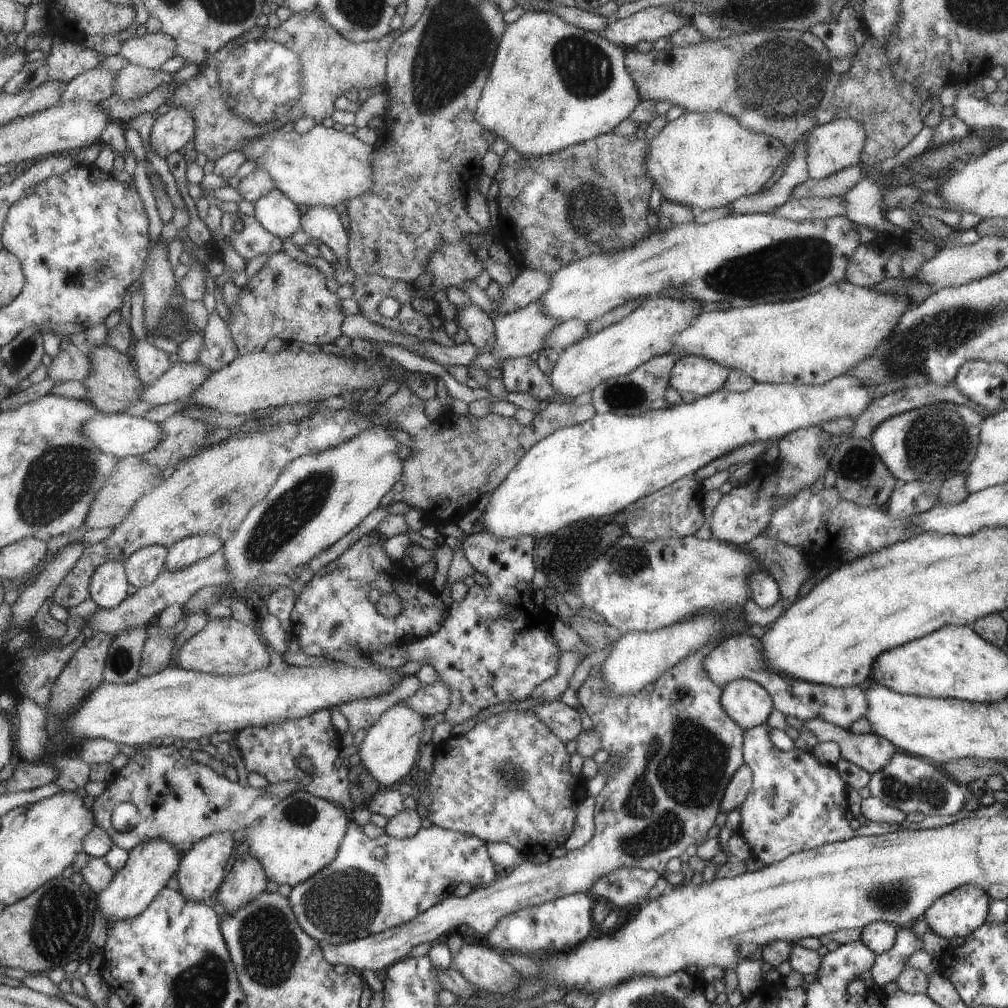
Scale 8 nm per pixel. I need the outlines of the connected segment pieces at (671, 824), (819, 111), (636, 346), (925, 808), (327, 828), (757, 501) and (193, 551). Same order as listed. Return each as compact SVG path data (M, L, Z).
M715 638L711 644L685 656L667 668L653 683L653 690L639 690L633 696L605 696L603 682L599 680L599 665L591 666L585 680L577 685L576 698L589 716L593 730L599 734L599 749L607 752L607 760L599 763L598 772L605 778L605 786L595 796L593 804L593 835L581 848L568 851L559 858L550 857L541 864L520 862L487 886L474 887L466 896L448 896L403 924L367 935L343 944L318 942L324 958L330 965L347 966L349 970L381 970L408 956L411 949L423 942L438 942L465 924L477 934L487 934L497 920L527 906L537 906L562 896L588 893L589 886L617 868L638 868L664 872L669 858L683 854L687 846L698 846L703 834L711 828L719 812L719 800L724 796L727 782L744 763L744 729L721 708L723 688L705 676L701 662L725 638Z
M759 29L747 34L733 33L712 41L703 39L695 44L671 46L668 50L651 49L641 53L635 48L627 48L624 64L629 76L636 82L641 99L665 100L685 111L725 113L735 118L743 128L777 138L789 147L799 142L805 130L831 120L852 118L861 124L866 133L860 152L862 166L873 166L895 156L923 128L919 114L921 94L913 84L901 84L895 80L882 43L868 33L852 56L850 67L841 74L833 74L829 70L827 49L824 41L809 31Z
M649 297L629 312L625 318L584 337L559 351L559 360L548 374L553 390L573 399L610 377L623 376L654 356L661 356L673 348L673 336L687 328L693 318L701 314L701 304L696 299Z
M898 750L870 775L866 786L871 795L905 814L920 812L924 816L951 816L963 806L967 797L966 785L955 783L927 759Z
M305 791L293 792L291 796L287 796L280 803L275 804L273 808L270 808L249 826L248 834L251 841L247 852L255 860L259 860L268 880L278 885L288 884L292 887L307 880L309 876L313 876L315 872L319 872L321 868L333 862L348 826L347 816L341 810L341 806L335 806L332 801L317 798Z
M818 426L802 428L783 436L776 442L781 460L778 469L771 466L765 470L765 474L759 472L761 478L752 476L743 486L735 486L727 494L721 495L708 519L711 538L731 545L742 545L765 532L775 508L783 506L785 500L791 500L791 496L795 496L799 490L809 488L815 480L825 476L830 466L825 456L821 456L821 448L831 437Z
M196 534L183 537L179 542L168 547L164 568L167 570L181 570L189 564L203 560L213 554L221 546L221 540L213 534Z

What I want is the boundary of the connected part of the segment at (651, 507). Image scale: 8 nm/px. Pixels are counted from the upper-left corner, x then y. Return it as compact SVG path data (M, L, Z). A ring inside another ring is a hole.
M688 474L675 480L669 486L656 490L653 494L641 496L639 500L635 500L633 504L629 504L628 507L621 510L621 514L625 518L624 533L634 539L644 541L657 538L659 540L675 539L693 534L705 521L701 516L697 492L699 492L699 484L693 478L693 474Z

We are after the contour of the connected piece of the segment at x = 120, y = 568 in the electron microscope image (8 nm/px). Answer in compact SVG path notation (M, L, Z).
M119 560L109 561L96 570L90 586L90 598L100 608L117 608L129 596L129 583L126 563Z

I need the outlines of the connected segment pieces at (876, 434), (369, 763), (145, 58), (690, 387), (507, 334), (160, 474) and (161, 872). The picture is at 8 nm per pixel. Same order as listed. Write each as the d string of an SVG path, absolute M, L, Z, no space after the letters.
M936 402L879 422L868 439L898 483L921 481L939 489L944 480L964 473L976 456L983 420L967 406Z
M402 701L397 702L381 713L379 720L366 730L365 737L357 746L361 764L379 782L381 788L395 786L395 782L399 782L411 770L417 756L419 732L423 728L423 720L419 716L419 712L413 712Z
M145 33L142 36L134 36L123 44L119 56L137 66L149 69L158 69L163 62L175 55L175 42L167 34Z
M701 356L681 357L669 370L668 386L680 392L689 392L696 398L721 389L727 382L729 370L713 360Z
M530 302L523 308L509 312L506 315L493 316L493 324L495 325L495 342L493 342L493 348L491 350L478 350L477 358L471 360L469 364L473 364L475 368L481 368L486 373L493 368L499 368L503 360L509 360L509 358L517 357L529 357L529 354L545 348L545 336L549 336L551 328L555 328L557 324L561 324L559 320L555 318L549 318L541 312L539 304L537 302Z
M139 456L120 458L119 464L117 464L117 472L111 474L109 480L103 484L101 492L97 494L97 500L93 502L93 508L89 510L89 516L85 520L86 530L116 527L119 524L123 524L123 520L133 510L133 504L137 502L137 499L151 492L157 486L161 486L165 482L166 477L164 468L149 466Z
M161 838L147 840L147 842L133 847L128 852L128 859L124 867L115 873L113 882L101 894L94 896L95 906L103 914L107 926L110 923L139 915L152 902L152 899L163 890L163 884L169 880L173 870L179 866L181 857L181 853Z

